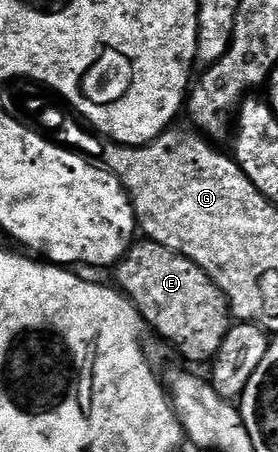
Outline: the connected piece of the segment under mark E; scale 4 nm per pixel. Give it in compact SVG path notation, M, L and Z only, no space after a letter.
M138 240L120 259L116 273L118 273L117 289L133 302L138 313L142 315L143 323L149 329L151 326L168 345L175 346L190 362L205 362L206 364L216 357L218 349L231 328L232 315L224 292L220 292L220 288L206 275L204 268L172 252L172 248L164 248L164 244Z

